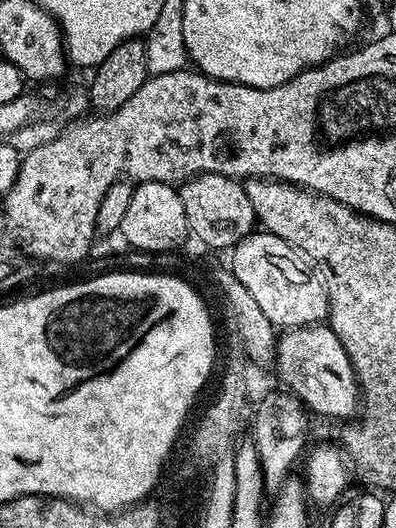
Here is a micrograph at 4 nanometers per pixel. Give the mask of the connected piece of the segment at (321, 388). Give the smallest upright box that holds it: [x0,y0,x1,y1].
[274,323,362,419]

